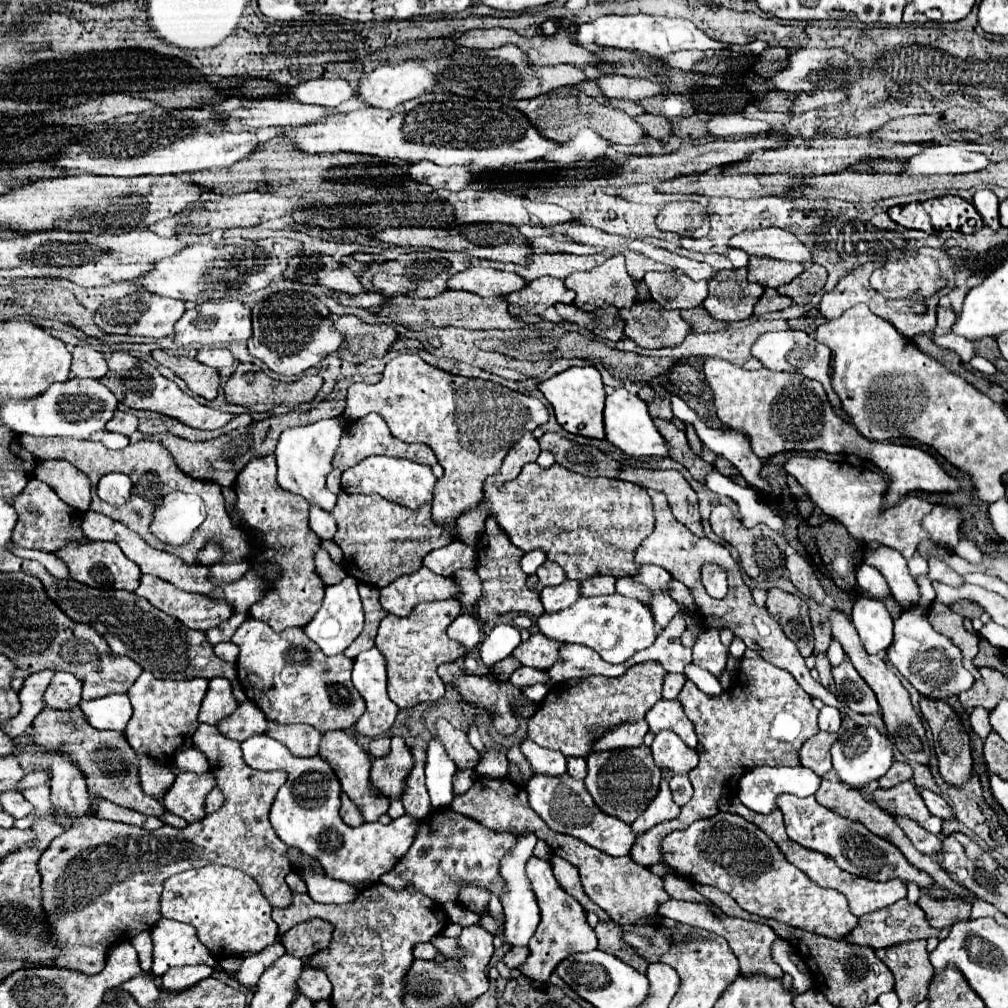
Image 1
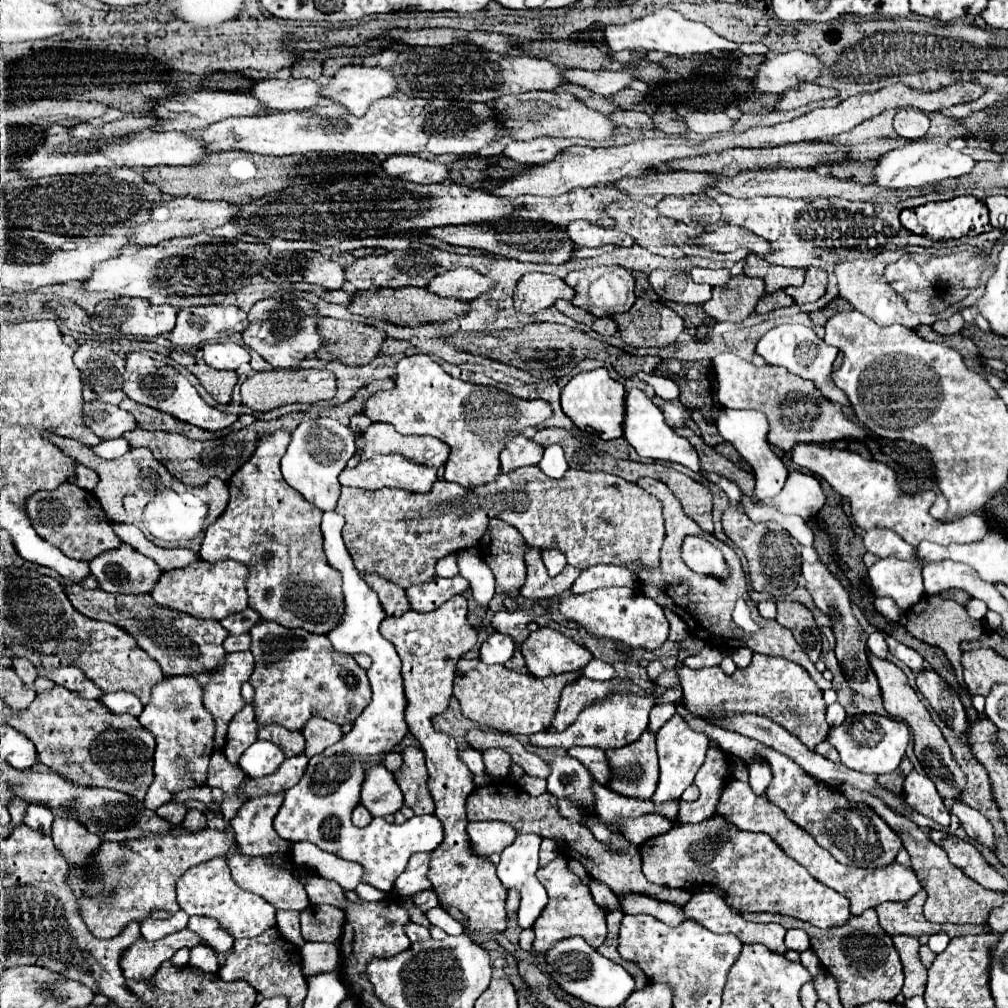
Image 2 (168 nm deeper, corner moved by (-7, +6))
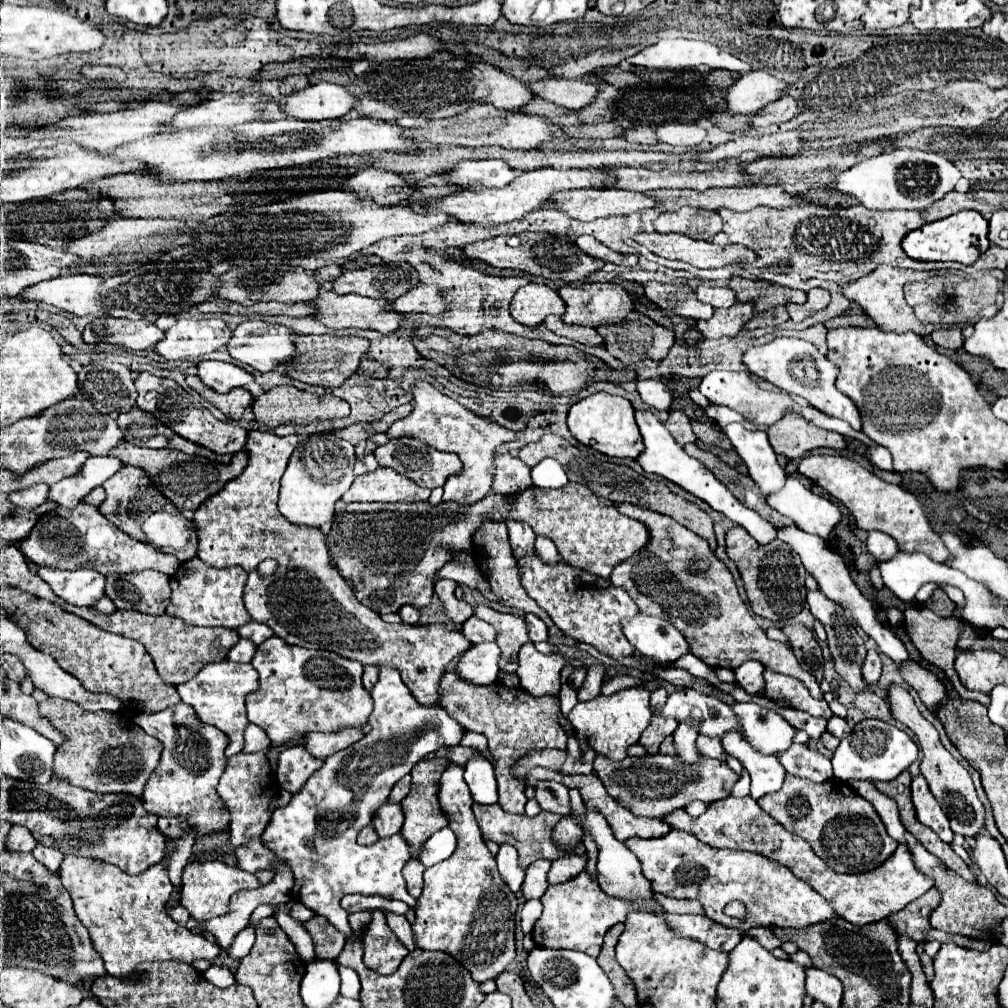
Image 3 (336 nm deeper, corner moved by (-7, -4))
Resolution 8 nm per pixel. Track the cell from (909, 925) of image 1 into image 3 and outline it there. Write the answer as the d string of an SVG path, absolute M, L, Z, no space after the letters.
M932 887L922 897L918 897L916 901L910 901L904 909L890 915L888 919L892 921L894 929L900 935L908 935L918 943L936 939L940 943L956 943L960 947L976 949L976 951L986 951L992 947L990 941L980 941L980 939L970 939L970 937L962 937L962 935L952 935L946 931L936 931L930 925L930 913L938 907L938 903L940 903L940 891L936 887Z

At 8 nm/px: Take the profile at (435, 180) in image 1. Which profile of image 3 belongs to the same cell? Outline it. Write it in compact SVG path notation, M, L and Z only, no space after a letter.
M374 167L356 171L346 183L342 183L342 189L348 189L358 197L370 197L376 205L394 205L408 199L414 191L404 177Z

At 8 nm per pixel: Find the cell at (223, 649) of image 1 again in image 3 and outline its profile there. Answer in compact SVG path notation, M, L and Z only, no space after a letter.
M240 639L228 653L230 661L240 661L240 663L250 663L256 653L256 645L248 639Z

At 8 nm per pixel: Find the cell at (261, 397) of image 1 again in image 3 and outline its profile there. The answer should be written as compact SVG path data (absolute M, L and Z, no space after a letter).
M280 385L274 387L270 391L266 391L264 395L256 397L256 401L252 403L252 411L256 415L256 421L274 429L286 423L296 423L296 425L306 425L312 421L320 421L320 419L342 419L350 415L350 405L346 401L340 401L332 395L324 395L324 397L316 397L312 393L306 391L298 391L292 385Z

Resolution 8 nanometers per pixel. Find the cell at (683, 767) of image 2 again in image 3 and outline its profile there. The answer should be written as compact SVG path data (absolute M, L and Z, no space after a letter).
M692 709L690 721L684 721L678 725L676 733L674 733L674 745L676 745L676 757L692 763L696 759L700 759L702 755L696 749L696 737L698 737L698 729L700 729L700 709Z

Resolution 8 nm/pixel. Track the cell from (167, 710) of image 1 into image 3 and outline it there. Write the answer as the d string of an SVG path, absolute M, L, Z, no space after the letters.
M180 703L172 709L164 709L158 713L152 713L150 717L134 717L132 719L144 733L156 737L162 745L162 757L150 779L144 787L144 807L158 817L182 817L188 823L188 829L182 837L172 839L174 849L164 857L164 867L168 869L168 877L174 885L172 899L176 901L174 907L168 909L168 915L182 927L188 925L190 915L188 911L178 903L180 891L182 891L182 871L186 863L192 857L192 845L198 837L208 833L224 833L230 825L230 813L220 795L216 793L216 785L228 765L228 759L224 755L230 739L224 737L218 729L212 729L210 725L204 725L192 707Z

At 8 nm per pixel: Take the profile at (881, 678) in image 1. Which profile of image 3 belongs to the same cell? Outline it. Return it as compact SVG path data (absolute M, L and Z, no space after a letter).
M894 685L890 689L890 693L888 693L888 701L890 701L892 715L900 723L904 723L916 735L916 741L918 741L918 745L920 745L920 749L924 753L924 759L920 763L920 771L922 771L924 779L928 781L932 795L942 805L944 813L948 815L952 831L958 833L958 835L964 835L964 837L976 837L982 831L982 827L984 827L984 813L986 813L986 809L984 809L982 801L976 795L976 789L974 789L974 783L972 783L968 771L944 749L944 745L940 743L938 731L934 729L934 725L930 721L926 721L920 715L920 711L916 709L914 699L910 697L908 691L904 691L902 687Z

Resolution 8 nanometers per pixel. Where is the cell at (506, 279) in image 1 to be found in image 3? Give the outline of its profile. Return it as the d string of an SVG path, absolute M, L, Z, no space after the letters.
M418 285L414 289L410 289L408 293L404 293L402 297L398 297L396 301L392 301L392 305L388 305L388 309L396 311L396 313L438 315L446 309L446 299L440 293L440 289L434 285Z

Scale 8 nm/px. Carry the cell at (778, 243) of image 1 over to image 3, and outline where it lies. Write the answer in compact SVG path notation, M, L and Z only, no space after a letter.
M638 233L634 237L648 251L664 257L686 261L698 269L714 269L724 267L728 263L738 261L754 261L754 253L750 249L740 247L718 247L710 241L696 241L684 235L660 235L660 233Z

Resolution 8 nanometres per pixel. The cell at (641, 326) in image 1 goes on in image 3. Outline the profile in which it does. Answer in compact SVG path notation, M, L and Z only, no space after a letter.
M636 311L628 313L624 321L614 323L614 325L600 325L596 331L600 333L600 337L604 337L604 347L610 351L610 355L622 361L622 365L632 365L632 363L638 363L640 359L660 361L668 355L670 347L674 345L674 333L670 329L660 327L650 317L636 313Z

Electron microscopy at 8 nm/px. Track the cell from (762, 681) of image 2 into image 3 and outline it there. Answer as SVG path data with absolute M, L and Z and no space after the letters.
M770 669L764 671L764 681L766 681L764 695L768 699L784 697L792 703L794 709L802 709L802 711L810 713L812 717L824 717L824 719L832 717L828 703L824 699L814 699L802 681L790 677L790 675L770 671Z

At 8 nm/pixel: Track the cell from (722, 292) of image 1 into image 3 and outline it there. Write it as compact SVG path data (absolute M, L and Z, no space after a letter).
M734 303L732 309L714 309L712 319L696 321L698 331L706 339L720 339L720 337L736 337L738 331L750 321L754 315L752 305L748 303Z

